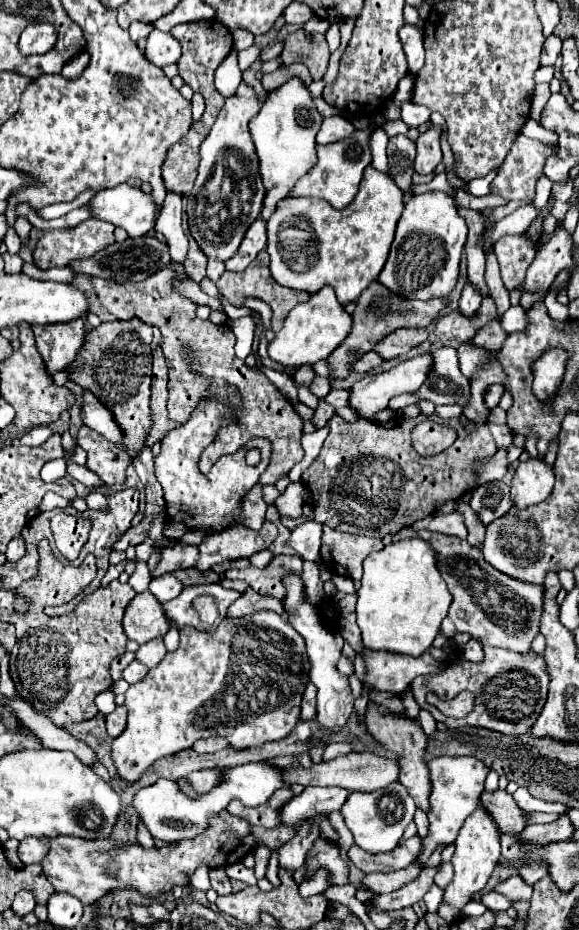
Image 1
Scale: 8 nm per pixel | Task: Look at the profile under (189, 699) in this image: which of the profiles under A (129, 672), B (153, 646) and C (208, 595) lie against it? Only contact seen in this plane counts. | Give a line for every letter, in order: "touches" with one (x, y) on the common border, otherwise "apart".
A: touches (140, 679)
B: touches (159, 661)
C: touches (201, 629)

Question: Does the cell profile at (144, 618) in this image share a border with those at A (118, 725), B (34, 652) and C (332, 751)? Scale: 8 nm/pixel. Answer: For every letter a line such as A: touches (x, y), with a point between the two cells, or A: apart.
A: apart
B: touches (123, 616)
C: apart

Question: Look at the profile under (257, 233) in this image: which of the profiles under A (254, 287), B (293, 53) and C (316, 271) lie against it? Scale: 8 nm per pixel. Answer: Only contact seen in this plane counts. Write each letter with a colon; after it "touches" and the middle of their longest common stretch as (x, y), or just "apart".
A: touches (247, 265)
B: apart
C: touches (265, 235)

